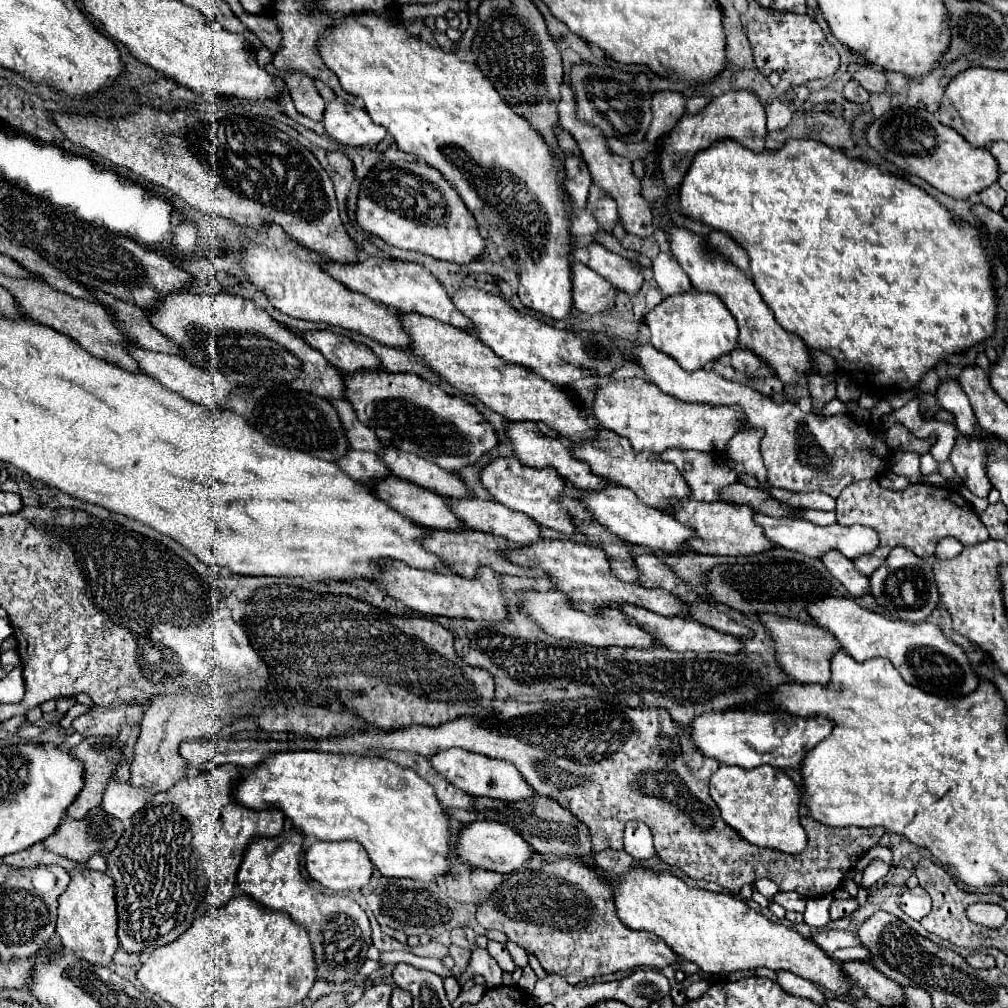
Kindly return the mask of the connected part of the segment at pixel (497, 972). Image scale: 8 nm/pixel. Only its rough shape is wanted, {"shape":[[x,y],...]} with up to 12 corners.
{"shape":[[475,949],[461,988],[475,973],[487,987],[497,987],[503,971],[487,949]]}

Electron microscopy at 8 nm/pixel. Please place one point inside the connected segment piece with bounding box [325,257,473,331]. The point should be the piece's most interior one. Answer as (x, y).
(408, 287)

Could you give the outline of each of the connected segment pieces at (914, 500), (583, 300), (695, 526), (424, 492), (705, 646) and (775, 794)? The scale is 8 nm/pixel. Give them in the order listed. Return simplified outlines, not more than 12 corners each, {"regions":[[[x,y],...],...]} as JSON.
{"regions":[[[855,481],[837,499],[841,525],[881,533],[855,559],[871,575],[893,547],[931,557],[937,543],[989,539],[955,489],[889,491]],[[573,261],[573,305],[583,313],[611,311],[615,287]],[[685,499],[671,515],[697,553],[743,557],[775,547],[749,505]],[[399,477],[375,495],[427,529],[465,529],[445,497]],[[621,611],[671,651],[739,653],[741,639],[689,617]],[[721,765],[711,797],[751,845],[801,853],[799,787]]]}

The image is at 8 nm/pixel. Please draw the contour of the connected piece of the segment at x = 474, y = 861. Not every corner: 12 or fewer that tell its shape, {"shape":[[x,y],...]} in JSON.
{"shape":[[495,821],[465,825],[463,863],[503,875],[525,867],[535,849]]}

